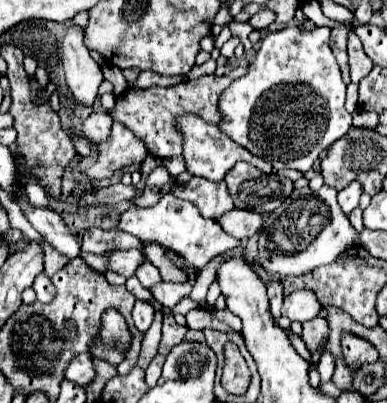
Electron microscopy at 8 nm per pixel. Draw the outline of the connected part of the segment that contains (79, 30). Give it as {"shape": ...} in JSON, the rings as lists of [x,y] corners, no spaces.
{"shape":[[[72,22],[66,24],[62,40],[62,64],[66,72],[66,82],[76,100],[92,106],[102,84],[102,70],[98,62],[92,60],[84,44],[84,28]]]}

